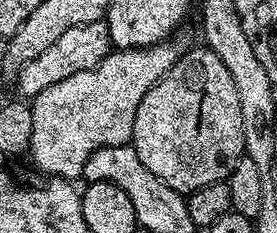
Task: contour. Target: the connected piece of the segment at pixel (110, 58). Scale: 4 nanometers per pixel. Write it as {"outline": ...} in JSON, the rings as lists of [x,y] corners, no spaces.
{"outline":[[[168,38],[160,44],[150,44],[148,48],[125,48],[112,50],[107,57],[93,70],[81,70],[81,74],[72,74],[62,82],[49,86],[49,90],[41,90],[30,101],[31,106],[31,147],[29,157],[44,172],[44,177],[61,180],[78,181],[83,174],[85,162],[97,150],[109,146],[121,146],[131,143],[133,134],[133,118],[137,118],[137,106],[141,106],[141,98],[149,94],[149,90],[171,67],[179,61],[185,51],[185,44],[176,38]]]}

